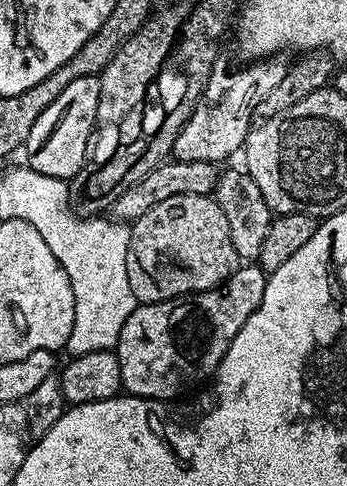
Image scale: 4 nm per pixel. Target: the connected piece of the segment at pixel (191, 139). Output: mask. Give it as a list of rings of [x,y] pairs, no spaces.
[[[281,56],[268,57],[264,60],[248,63],[244,69],[231,68],[225,58],[216,60],[211,76],[209,76],[209,82],[207,82],[199,102],[196,103],[191,118],[186,120],[179,138],[175,138],[175,146],[171,153],[172,159],[174,161],[195,160],[220,164],[219,162],[231,157],[235,152],[240,153],[252,127],[257,107],[271,94],[271,90],[279,86],[280,79],[286,73],[289,64],[287,60],[283,59],[285,58]]]

